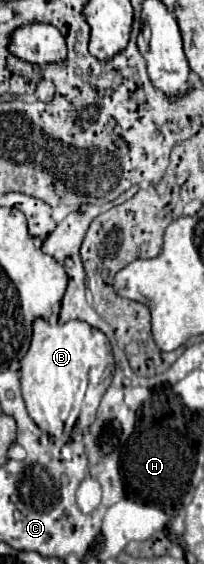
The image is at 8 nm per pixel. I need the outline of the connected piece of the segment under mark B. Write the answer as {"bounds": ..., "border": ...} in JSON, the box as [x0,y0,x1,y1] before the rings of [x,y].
{"bounds":[20,318,114,436],"border":[[[36,318],[30,348],[20,360],[20,366],[22,396],[28,414],[40,430],[54,436],[64,434],[64,424],[76,402],[78,390],[82,390],[82,384],[90,384],[90,390],[94,390],[92,408],[98,409],[106,388],[112,382],[110,372],[114,370],[114,356],[106,334],[82,320],[70,320],[66,324],[48,324],[46,320]]]}

